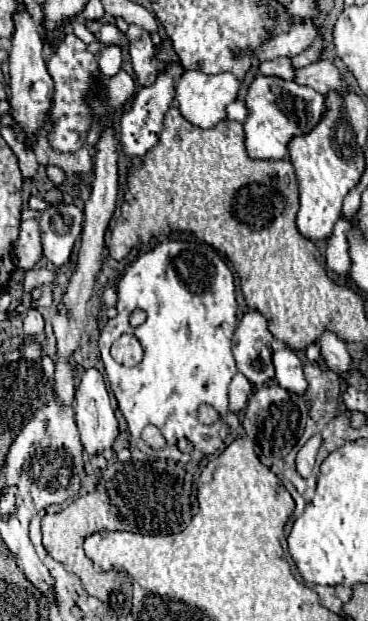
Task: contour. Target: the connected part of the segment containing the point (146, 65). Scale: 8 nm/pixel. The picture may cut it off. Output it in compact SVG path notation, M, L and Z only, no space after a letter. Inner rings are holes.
M129 25L125 35L129 39L131 61L133 61L133 69L135 69L139 85L153 83L159 75L159 69L157 69L159 61L155 59L155 45L151 37L147 35L147 31L137 29L135 25Z

